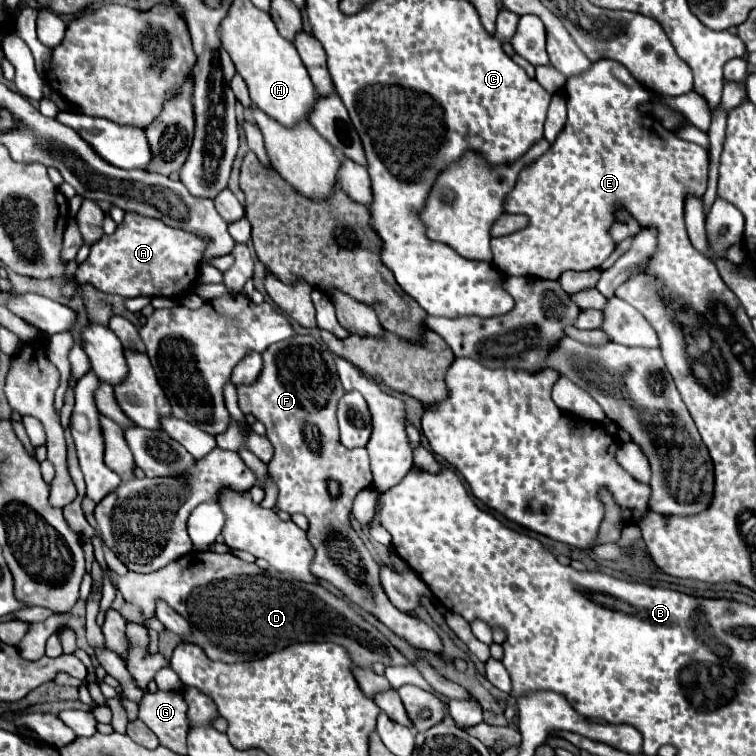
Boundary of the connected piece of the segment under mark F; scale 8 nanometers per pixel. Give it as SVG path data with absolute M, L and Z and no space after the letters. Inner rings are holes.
M292 336L272 344L264 354L260 378L250 386L238 386L238 404L244 414L252 414L266 426L266 436L274 446L274 458L268 462L268 476L278 488L276 508L288 514L304 514L310 522L314 560L310 572L318 580L336 586L350 602L374 614L396 636L404 638L412 648L442 654L438 634L422 620L400 612L386 596L380 584L376 560L350 524L350 510L356 494L372 486L372 472L366 448L346 450L340 442L336 408L344 396L334 356L312 336ZM328 482L338 484L338 492L330 494Z

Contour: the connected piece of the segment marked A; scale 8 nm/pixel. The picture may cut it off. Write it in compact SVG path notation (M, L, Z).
M126 212L116 232L112 236L102 236L90 248L88 260L76 270L76 280L78 284L90 282L94 288L106 294L118 294L124 298L182 298L192 292L192 284L198 280L198 268L204 250L206 242L198 236L178 228L168 228L156 218Z

